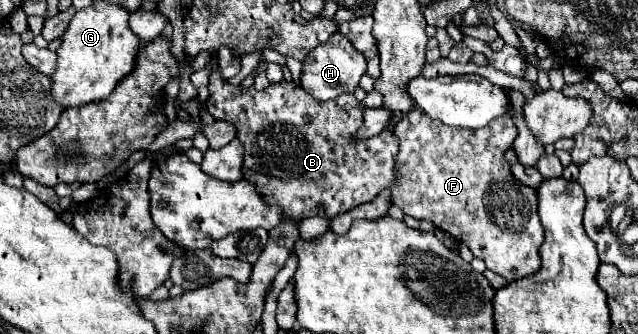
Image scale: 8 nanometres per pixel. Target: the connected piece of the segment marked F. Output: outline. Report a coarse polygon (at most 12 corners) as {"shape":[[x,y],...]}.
{"shape":[[511,117],[393,129],[393,203],[509,283],[537,273],[535,189]]}

